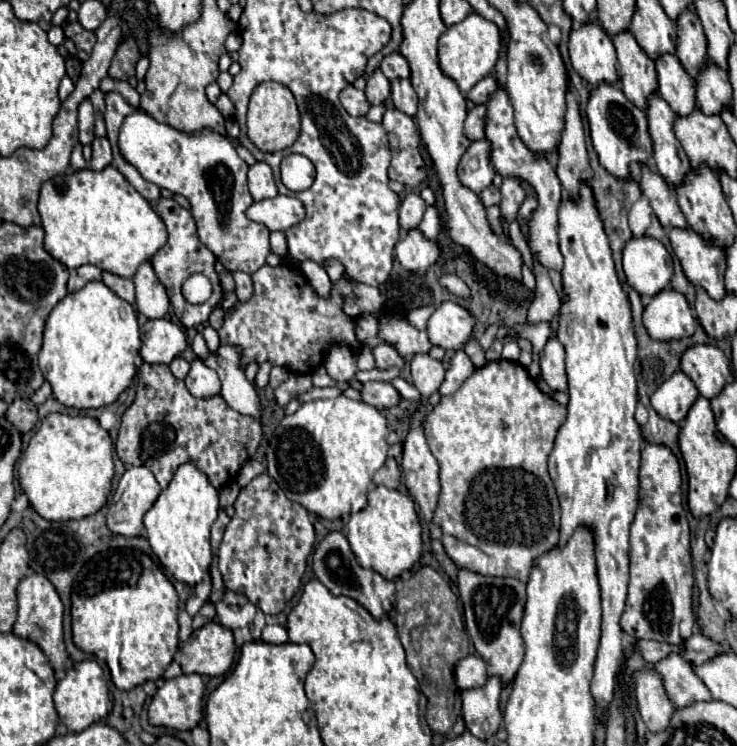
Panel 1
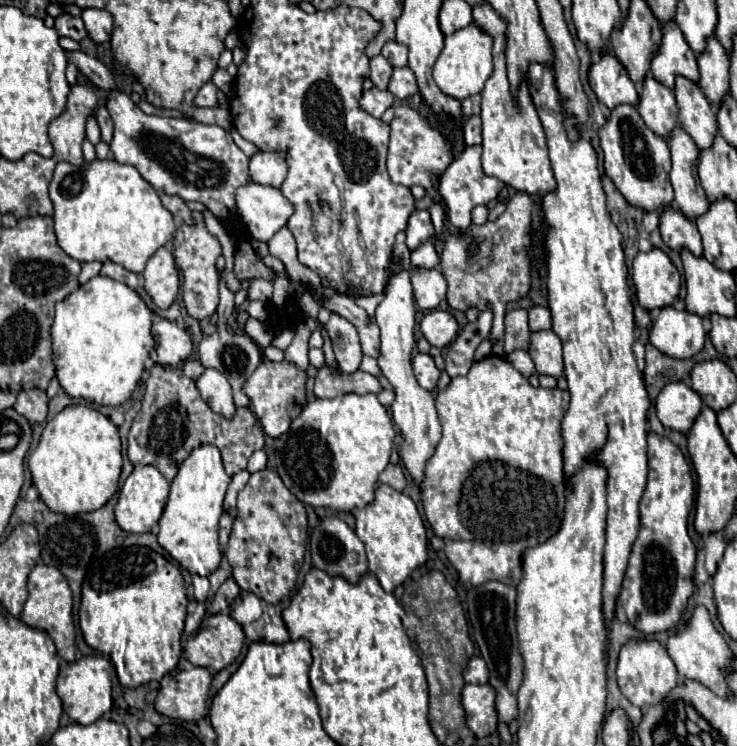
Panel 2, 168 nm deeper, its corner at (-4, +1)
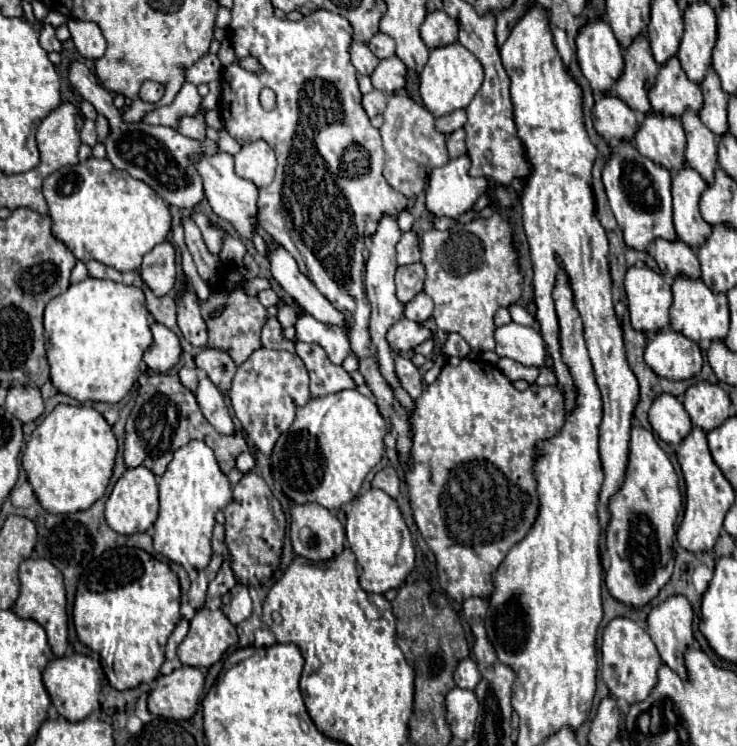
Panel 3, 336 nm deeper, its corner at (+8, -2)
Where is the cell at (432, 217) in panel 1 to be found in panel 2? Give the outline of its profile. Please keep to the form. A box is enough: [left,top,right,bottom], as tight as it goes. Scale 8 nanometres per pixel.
[410,240,440,270]

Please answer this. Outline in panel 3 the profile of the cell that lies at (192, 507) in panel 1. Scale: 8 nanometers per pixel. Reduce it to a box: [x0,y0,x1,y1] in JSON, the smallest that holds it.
[154,441,230,571]

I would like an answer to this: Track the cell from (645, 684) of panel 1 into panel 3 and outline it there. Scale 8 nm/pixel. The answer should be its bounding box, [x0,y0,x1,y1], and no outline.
[602,619,662,705]

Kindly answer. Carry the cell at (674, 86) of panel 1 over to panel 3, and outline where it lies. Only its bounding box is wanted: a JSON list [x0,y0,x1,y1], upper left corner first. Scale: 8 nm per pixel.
[680,111,716,183]

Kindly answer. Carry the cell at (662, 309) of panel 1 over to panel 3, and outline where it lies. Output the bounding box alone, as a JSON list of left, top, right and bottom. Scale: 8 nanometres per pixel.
[644,327,702,379]

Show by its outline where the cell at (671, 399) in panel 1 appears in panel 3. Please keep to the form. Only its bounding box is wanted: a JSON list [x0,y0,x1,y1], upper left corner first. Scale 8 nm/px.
[648,395,692,447]

